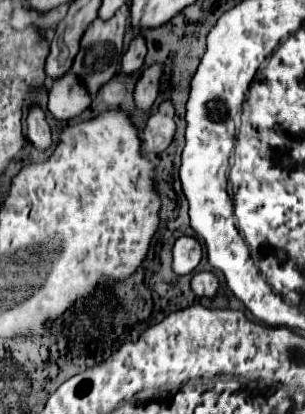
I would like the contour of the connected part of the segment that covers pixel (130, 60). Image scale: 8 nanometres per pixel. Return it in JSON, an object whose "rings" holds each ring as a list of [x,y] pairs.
{"rings":[[[137,36],[137,38],[131,42],[129,50],[125,52],[125,56],[123,56],[123,60],[121,60],[121,72],[123,72],[125,76],[133,74],[135,70],[139,70],[139,68],[143,66],[143,58],[145,58],[145,42],[143,42],[141,36]]]}

